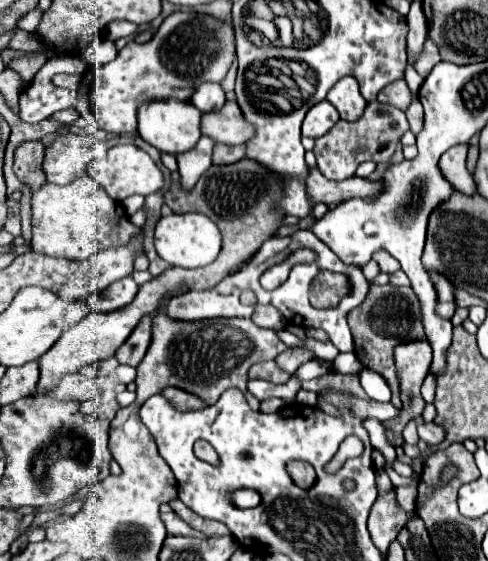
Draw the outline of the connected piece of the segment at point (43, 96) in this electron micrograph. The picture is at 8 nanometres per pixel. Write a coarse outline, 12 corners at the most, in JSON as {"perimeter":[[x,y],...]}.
{"perimeter":[[50,58],[20,94],[20,118],[36,124],[72,108],[58,72],[80,72],[82,58]]}

